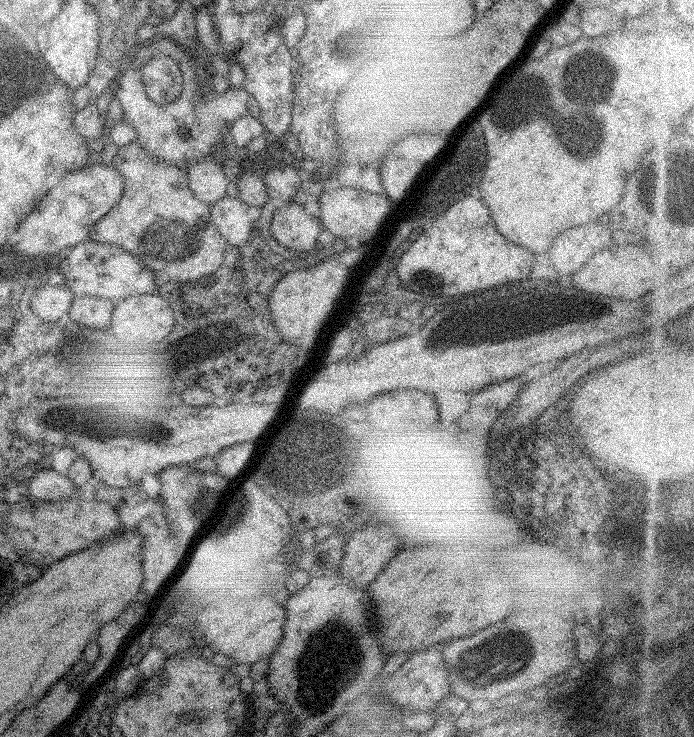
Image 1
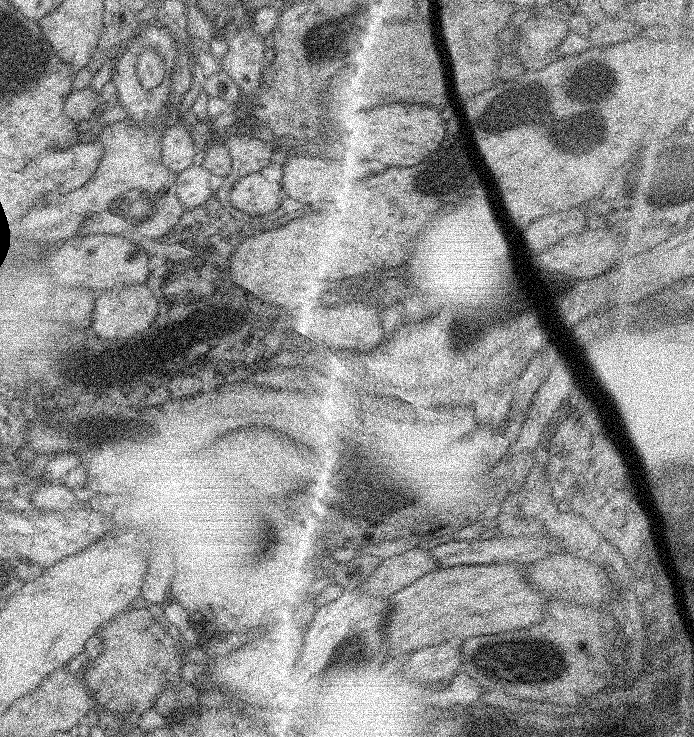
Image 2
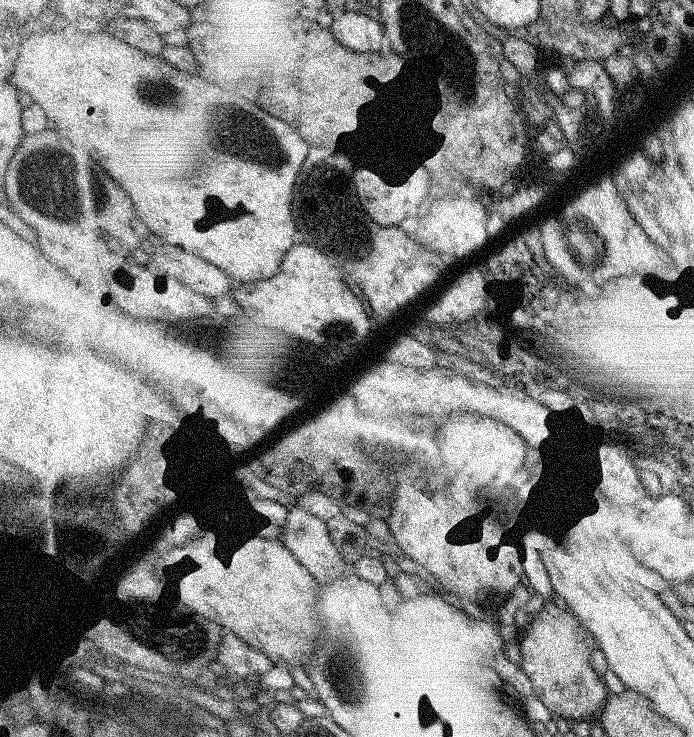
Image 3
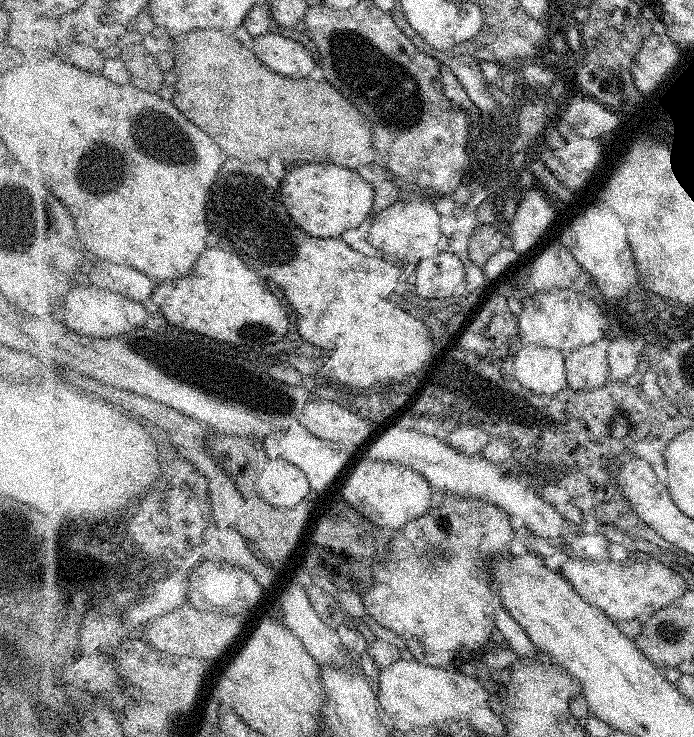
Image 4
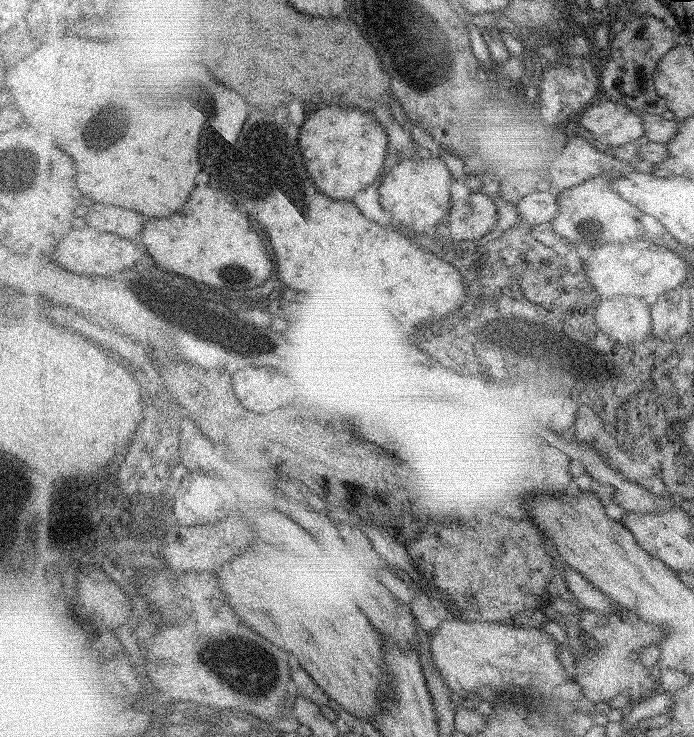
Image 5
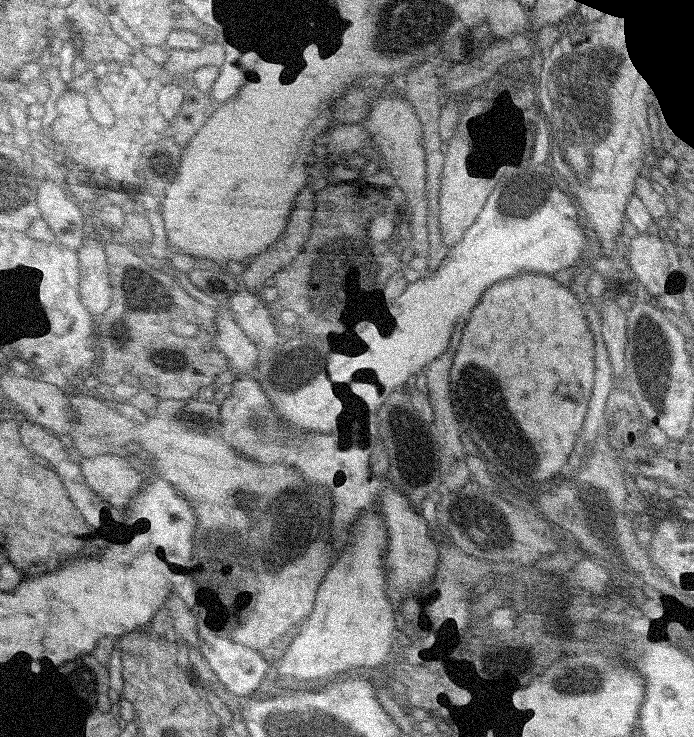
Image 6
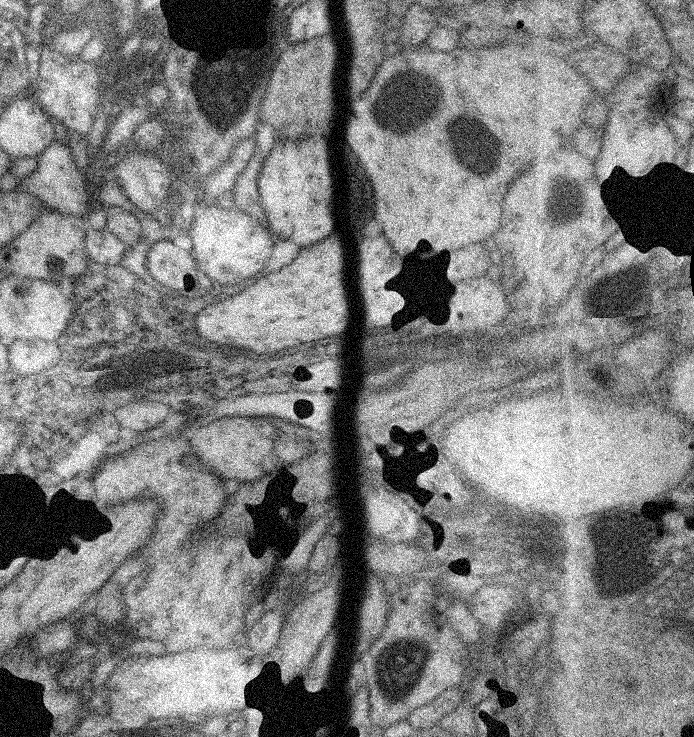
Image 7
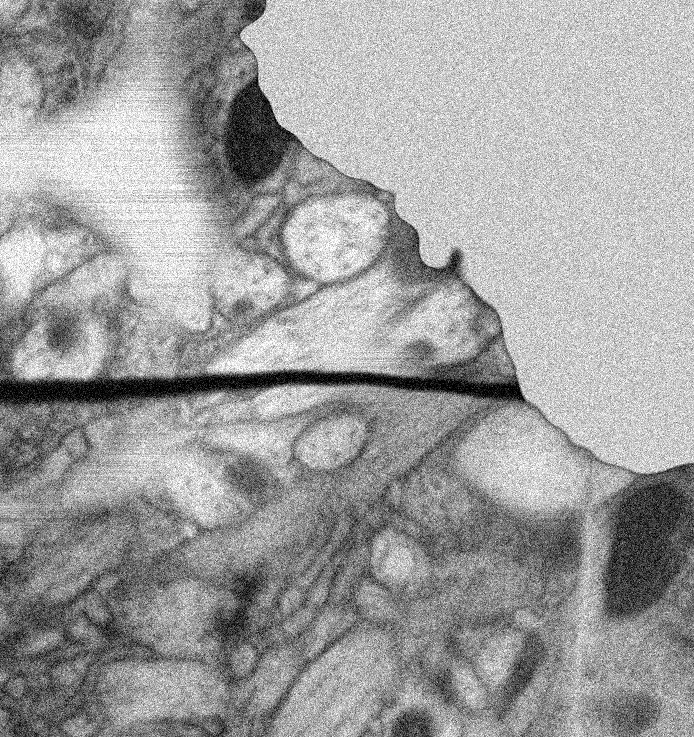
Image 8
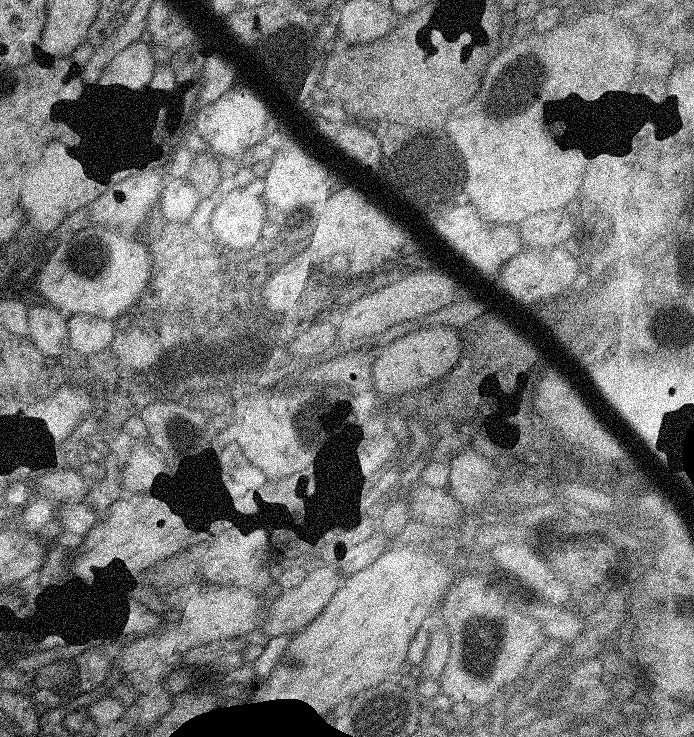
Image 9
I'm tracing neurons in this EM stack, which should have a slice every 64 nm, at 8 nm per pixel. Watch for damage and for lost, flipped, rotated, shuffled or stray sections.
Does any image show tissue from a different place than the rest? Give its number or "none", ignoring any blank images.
6

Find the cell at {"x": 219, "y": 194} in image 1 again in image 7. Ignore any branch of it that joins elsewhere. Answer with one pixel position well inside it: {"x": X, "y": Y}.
{"x": 58, "y": 183}

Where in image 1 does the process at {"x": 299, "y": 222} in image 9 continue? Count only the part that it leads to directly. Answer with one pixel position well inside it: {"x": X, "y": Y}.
{"x": 345, "y": 212}

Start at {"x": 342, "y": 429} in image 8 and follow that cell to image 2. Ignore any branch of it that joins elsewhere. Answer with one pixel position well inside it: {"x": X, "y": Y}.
{"x": 476, "y": 455}

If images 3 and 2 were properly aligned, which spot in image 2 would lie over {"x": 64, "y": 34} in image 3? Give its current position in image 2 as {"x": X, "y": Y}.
{"x": 677, "y": 44}

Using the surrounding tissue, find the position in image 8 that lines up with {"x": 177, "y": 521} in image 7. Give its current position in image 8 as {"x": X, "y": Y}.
{"x": 142, "y": 550}

